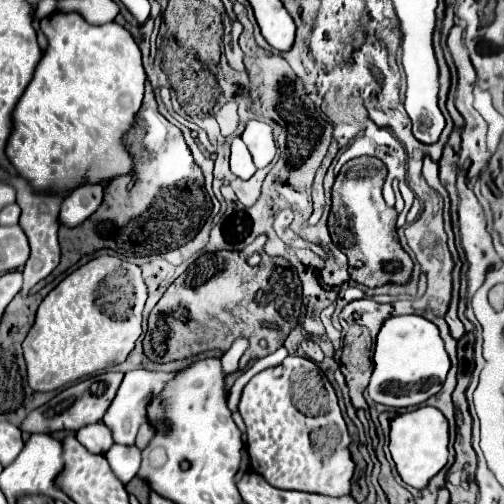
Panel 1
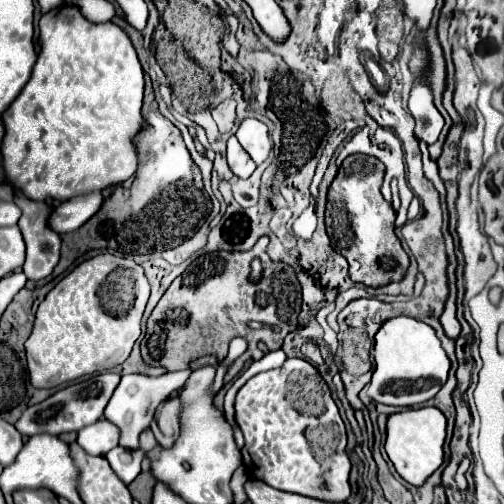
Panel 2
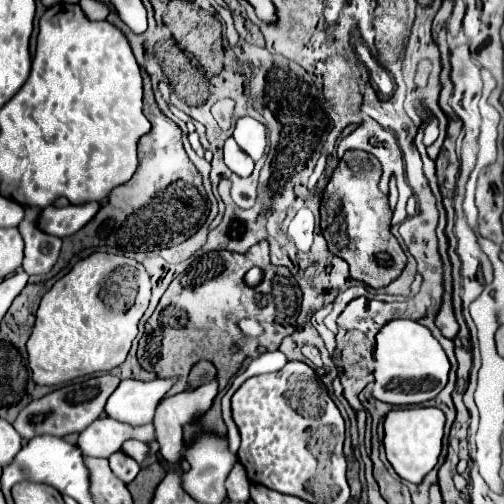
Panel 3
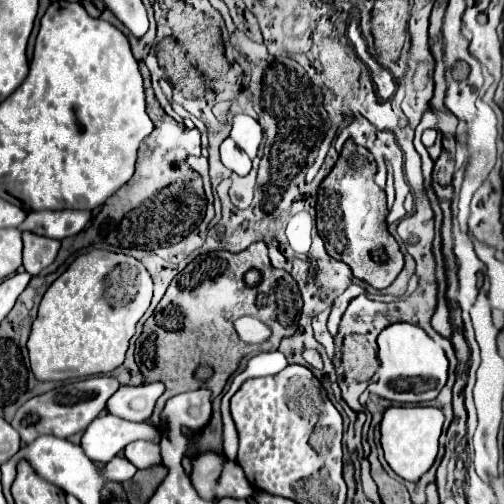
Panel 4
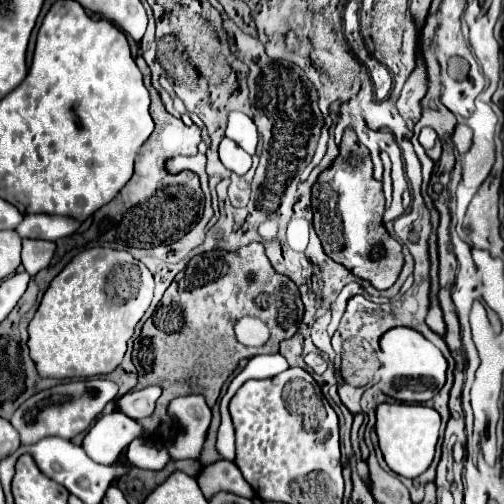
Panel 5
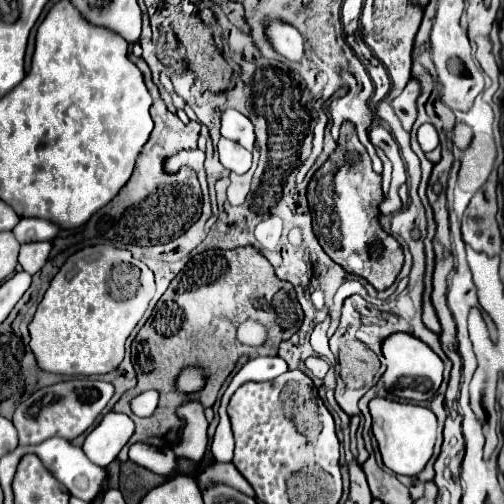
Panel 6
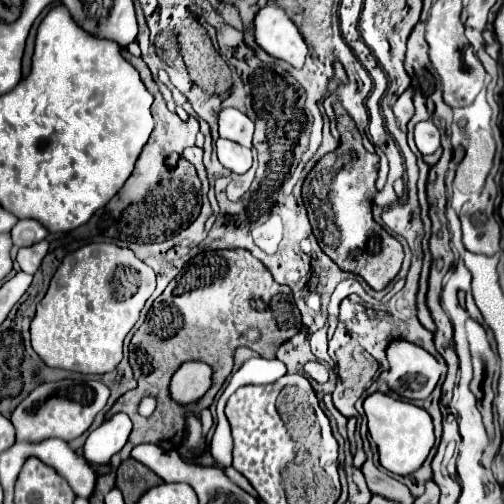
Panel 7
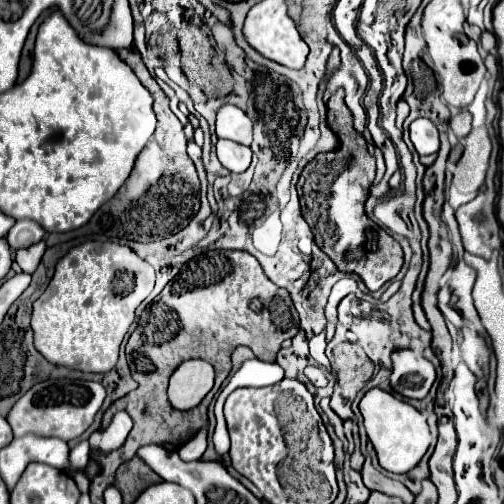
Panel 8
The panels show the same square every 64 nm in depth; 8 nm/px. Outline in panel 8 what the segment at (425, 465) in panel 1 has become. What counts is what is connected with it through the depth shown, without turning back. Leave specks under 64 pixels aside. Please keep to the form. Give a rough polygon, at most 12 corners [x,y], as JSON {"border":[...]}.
{"border":[[382,388],[360,400],[384,470],[410,472],[430,446],[426,418]]}

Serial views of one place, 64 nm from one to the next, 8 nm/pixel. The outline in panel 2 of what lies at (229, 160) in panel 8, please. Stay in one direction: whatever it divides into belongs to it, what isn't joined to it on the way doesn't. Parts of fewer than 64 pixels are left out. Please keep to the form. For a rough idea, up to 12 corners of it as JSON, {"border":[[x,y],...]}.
{"border":[[236,136],[228,138],[226,158],[238,178],[256,170]]}

